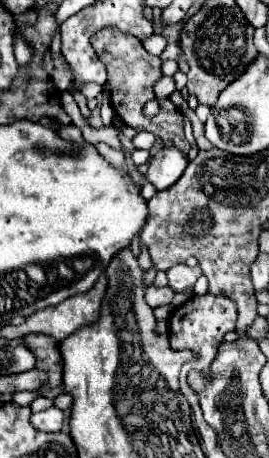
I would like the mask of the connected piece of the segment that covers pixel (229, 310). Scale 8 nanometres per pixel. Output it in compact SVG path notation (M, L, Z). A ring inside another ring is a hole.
M203 295L203 297L191 297L189 301L185 301L183 305L175 307L171 311L171 317L169 317L169 339L171 339L171 347L175 351L181 351L181 349L191 349L191 351L197 351L199 353L199 359L191 361L191 363L185 363L183 369L181 369L181 389L183 391L195 391L189 381L187 381L187 375L191 371L207 371L211 361L215 359L215 353L217 353L217 347L221 345L223 341L223 335L229 333L229 331L235 331L235 323L237 323L237 305L227 299L227 297L221 297L221 295Z

